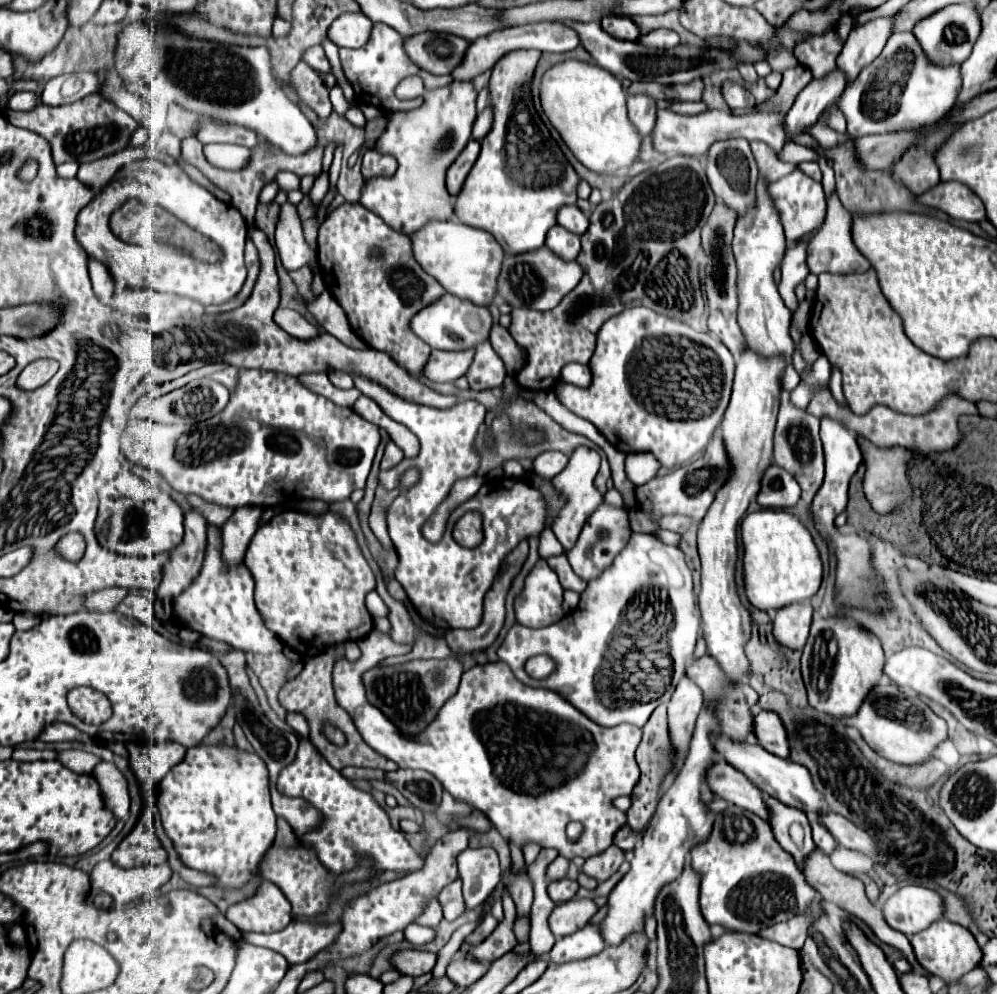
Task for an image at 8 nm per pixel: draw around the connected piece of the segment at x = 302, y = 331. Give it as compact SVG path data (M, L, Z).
M278 308L273 317L276 324L292 337L308 340L320 333L314 325L310 324L302 315L291 309Z

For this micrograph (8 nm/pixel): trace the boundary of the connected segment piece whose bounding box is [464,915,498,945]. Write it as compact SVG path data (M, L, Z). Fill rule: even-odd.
M486 915L486 917L484 917L484 921L476 927L476 931L464 939L464 943L466 943L466 945L482 943L482 941L484 941L484 939L486 939L494 929L496 929L496 925L498 925L498 923L496 923L496 919L494 919L492 915Z

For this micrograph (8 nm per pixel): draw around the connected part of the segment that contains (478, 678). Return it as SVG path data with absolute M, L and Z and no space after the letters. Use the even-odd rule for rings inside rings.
M378 629L370 631L364 639L358 641L362 649L362 657L356 663L348 659L338 659L334 665L334 693L338 703L348 711L354 725L358 727L362 739L376 749L380 755L398 763L398 767L416 767L424 771L432 771L436 779L444 785L444 789L454 795L454 799L472 805L474 809L488 815L498 833L518 847L526 843L536 843L540 847L554 847L566 859L576 855L588 859L596 853L602 853L612 845L614 833L626 825L626 813L614 807L614 799L620 795L630 795L636 781L640 779L640 769L634 759L634 751L640 743L642 731L632 725L616 725L612 729L600 727L582 715L574 705L570 705L562 695L550 689L534 689L520 683L506 663L486 663L484 667L472 667L462 675L462 683L458 693L444 703L442 711L436 715L434 723L430 723L428 731L422 731L416 739L402 737L392 723L366 699L366 689L362 683L362 671L376 667L390 655L404 655L410 651L408 645L396 643L390 633L382 633ZM570 821L580 821L584 825L584 833L576 843L566 839L566 825Z

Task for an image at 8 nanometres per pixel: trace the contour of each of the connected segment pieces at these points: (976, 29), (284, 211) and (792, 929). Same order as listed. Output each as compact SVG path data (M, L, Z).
M952 5L952 7L944 7L944 11L936 11L936 15L930 15L928 19L922 19L916 27L914 27L914 35L926 55L926 59L932 65L938 67L948 67L952 65L960 65L968 59L974 41L980 35L980 19L978 19L978 11L972 5Z
M290 201L280 205L280 219L276 225L276 247L288 271L296 271L304 265L316 265L318 269L316 245L306 243L296 205L292 205Z
M818 897L808 905L806 913L792 917L788 923L778 923L778 925L766 927L758 935L764 939L772 939L780 945L792 947L792 949L800 949L808 937L808 929L816 923L816 919L820 915L824 915L824 901Z

